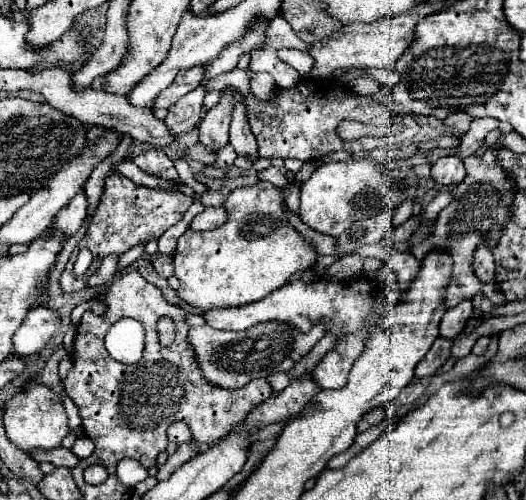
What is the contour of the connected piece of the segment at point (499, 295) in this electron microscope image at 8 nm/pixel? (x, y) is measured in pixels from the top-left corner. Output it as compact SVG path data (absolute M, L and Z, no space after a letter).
M484 285L484 295L494 303L494 305L504 305L504 293L498 285Z

